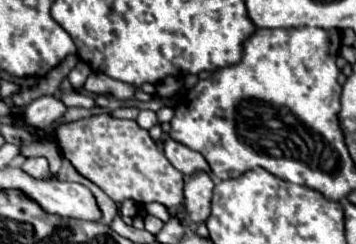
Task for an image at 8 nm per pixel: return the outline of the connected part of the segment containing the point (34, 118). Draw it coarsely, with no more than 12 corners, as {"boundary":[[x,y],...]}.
{"boundary":[[42,96],[24,108],[20,120],[42,130],[66,112],[56,96]]}

